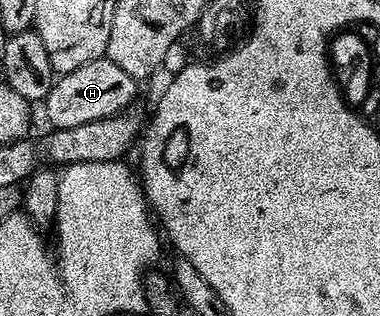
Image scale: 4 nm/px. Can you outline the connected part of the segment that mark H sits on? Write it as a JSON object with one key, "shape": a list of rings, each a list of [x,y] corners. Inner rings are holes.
{"shape":[[[105,56],[90,64],[82,64],[82,68],[74,68],[74,72],[59,75],[42,103],[42,109],[48,117],[49,127],[58,130],[78,128],[78,124],[90,124],[94,120],[124,113],[135,103],[132,101],[136,98],[136,86],[137,79],[122,72],[118,64],[114,64]]]}

